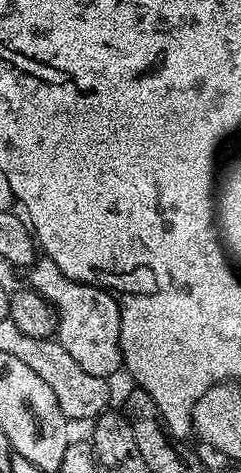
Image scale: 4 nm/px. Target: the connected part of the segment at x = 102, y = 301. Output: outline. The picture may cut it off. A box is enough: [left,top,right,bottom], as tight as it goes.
[30,257,123,380]

